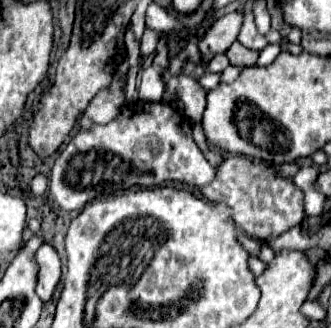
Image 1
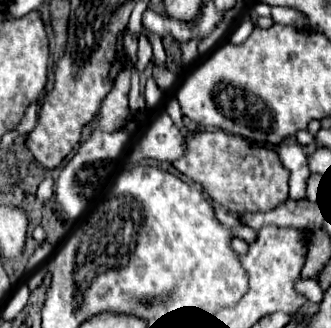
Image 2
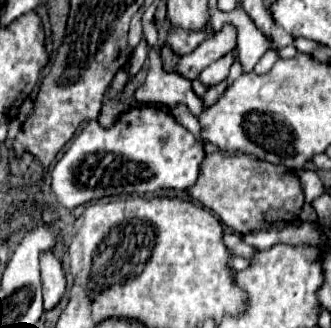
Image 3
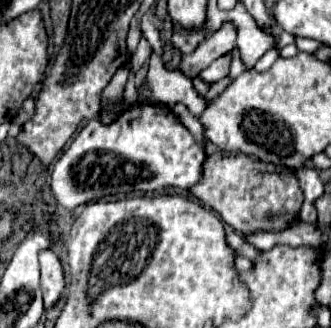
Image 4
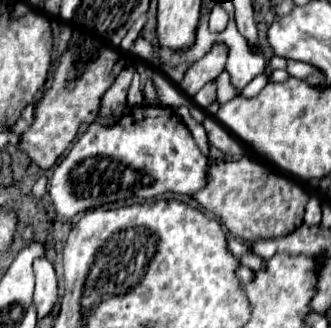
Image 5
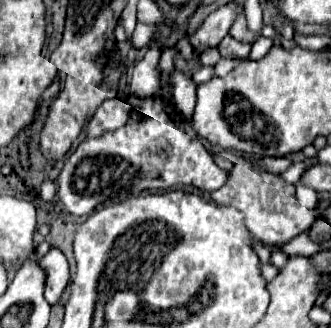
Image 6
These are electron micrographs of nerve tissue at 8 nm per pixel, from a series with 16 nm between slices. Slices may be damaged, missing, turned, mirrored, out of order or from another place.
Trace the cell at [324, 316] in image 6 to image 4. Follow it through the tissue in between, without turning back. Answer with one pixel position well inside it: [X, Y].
[324, 315]

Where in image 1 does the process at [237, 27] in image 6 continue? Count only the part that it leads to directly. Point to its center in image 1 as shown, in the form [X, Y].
[249, 36]

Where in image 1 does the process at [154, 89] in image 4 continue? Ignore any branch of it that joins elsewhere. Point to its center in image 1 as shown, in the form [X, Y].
[178, 87]

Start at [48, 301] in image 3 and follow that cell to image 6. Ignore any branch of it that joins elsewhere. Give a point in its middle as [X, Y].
[56, 263]

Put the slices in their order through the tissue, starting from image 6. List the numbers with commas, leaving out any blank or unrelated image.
6, 1, 2, 5, 4, 3

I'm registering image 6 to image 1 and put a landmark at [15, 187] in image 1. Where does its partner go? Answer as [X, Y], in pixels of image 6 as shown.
[24, 192]

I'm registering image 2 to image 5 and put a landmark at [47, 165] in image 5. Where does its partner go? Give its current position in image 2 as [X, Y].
[53, 167]

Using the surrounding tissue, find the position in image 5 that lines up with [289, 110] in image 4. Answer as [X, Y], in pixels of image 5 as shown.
[273, 142]

